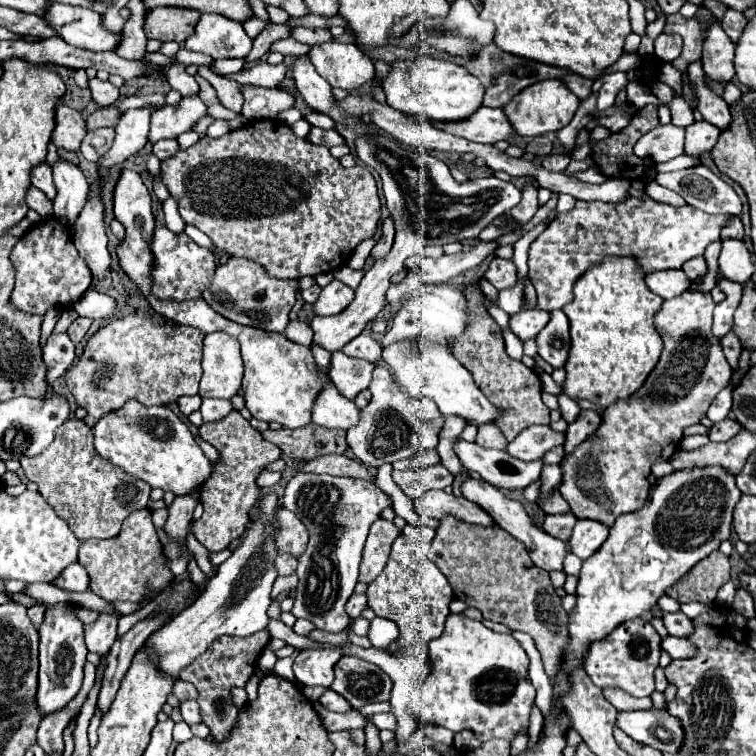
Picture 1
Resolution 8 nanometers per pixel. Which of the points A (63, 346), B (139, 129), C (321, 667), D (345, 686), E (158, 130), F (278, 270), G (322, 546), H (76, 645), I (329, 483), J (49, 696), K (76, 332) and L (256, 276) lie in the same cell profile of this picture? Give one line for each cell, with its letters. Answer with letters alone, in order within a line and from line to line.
A
B
C
D
E
F
G I
H J
K
L

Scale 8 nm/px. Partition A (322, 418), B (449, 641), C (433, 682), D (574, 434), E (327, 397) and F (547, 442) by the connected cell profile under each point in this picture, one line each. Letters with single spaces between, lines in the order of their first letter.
A E
B C
D
F

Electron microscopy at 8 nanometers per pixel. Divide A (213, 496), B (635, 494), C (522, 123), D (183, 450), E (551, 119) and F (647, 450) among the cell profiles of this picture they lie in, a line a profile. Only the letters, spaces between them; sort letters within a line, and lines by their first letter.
A
B F
C E
D

